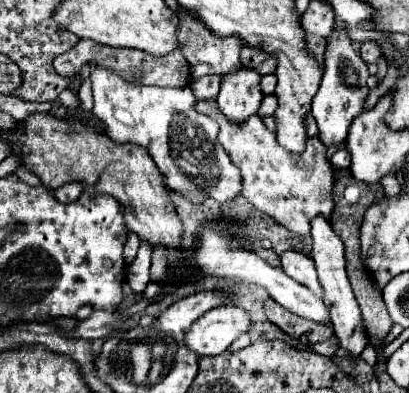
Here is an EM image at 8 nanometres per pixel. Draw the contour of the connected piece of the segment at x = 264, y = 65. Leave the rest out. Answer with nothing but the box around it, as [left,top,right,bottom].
[241,45,277,75]

